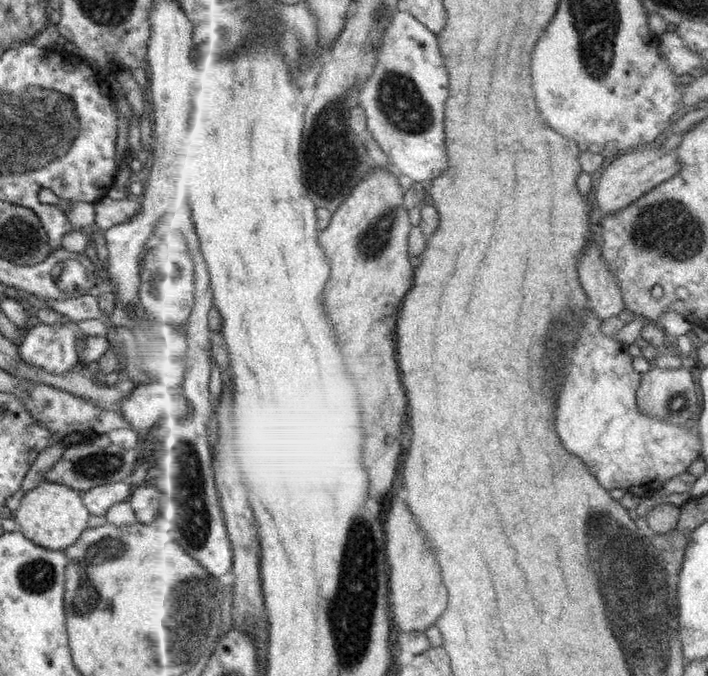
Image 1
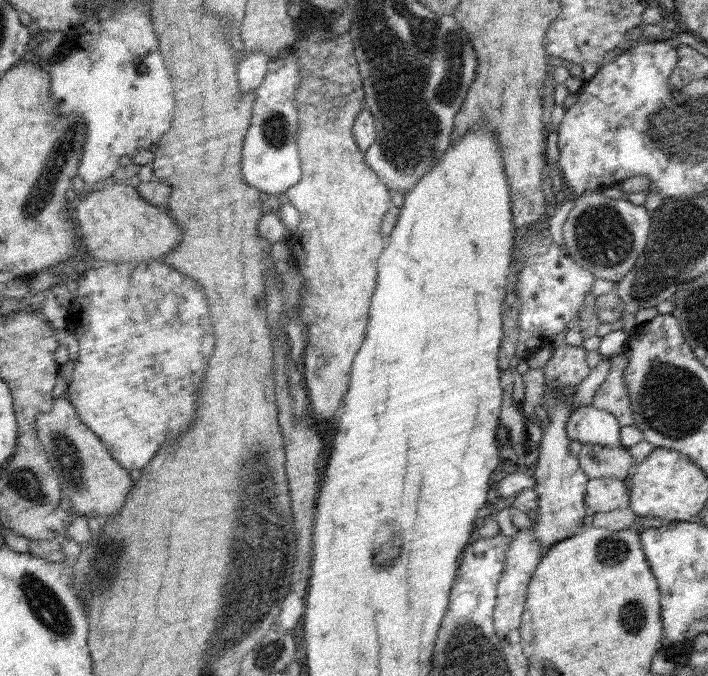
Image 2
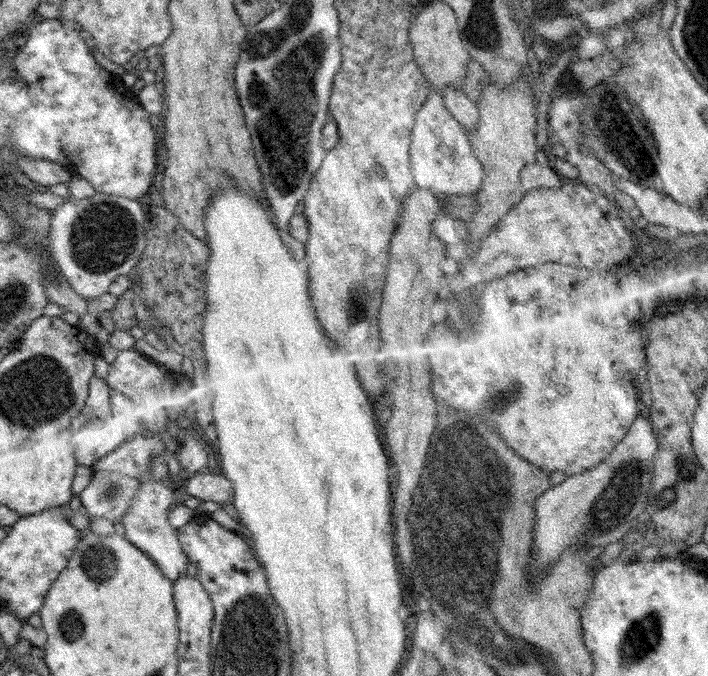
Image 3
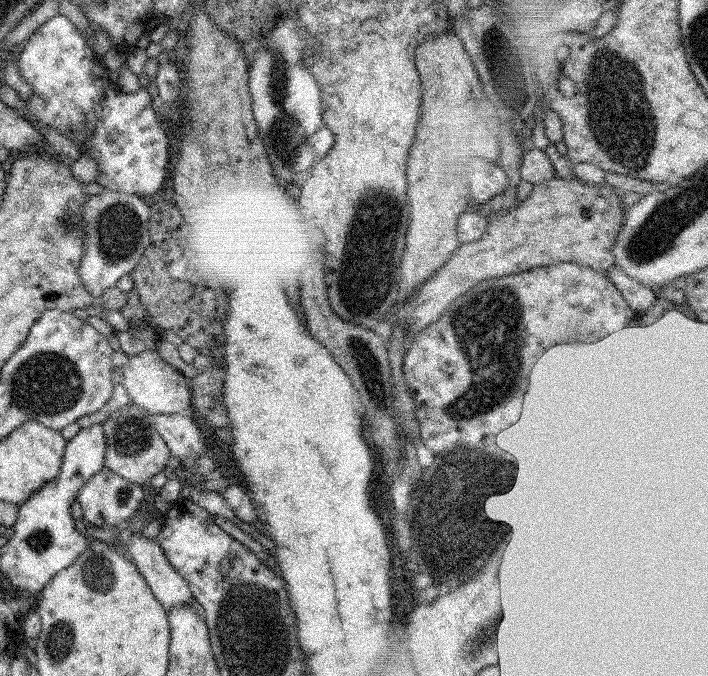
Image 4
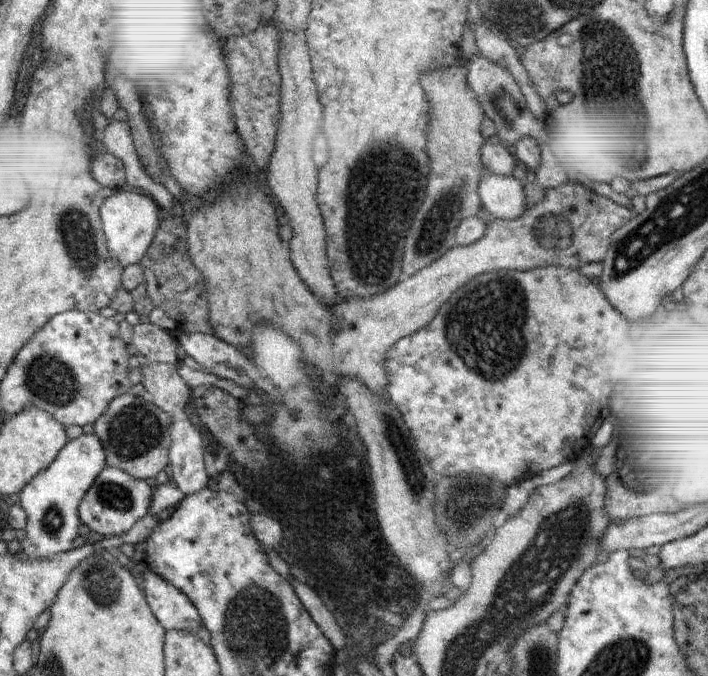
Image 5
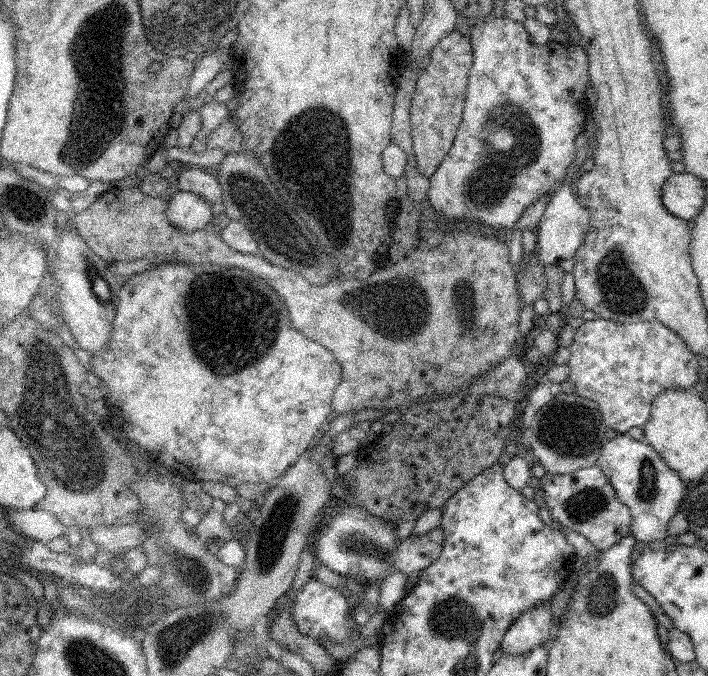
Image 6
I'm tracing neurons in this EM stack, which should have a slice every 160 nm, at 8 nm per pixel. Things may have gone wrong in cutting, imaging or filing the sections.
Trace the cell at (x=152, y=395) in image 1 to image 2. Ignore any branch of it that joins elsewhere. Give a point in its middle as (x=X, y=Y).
(x=588, y=425)

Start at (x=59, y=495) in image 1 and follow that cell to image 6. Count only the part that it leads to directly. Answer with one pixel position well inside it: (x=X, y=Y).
(x=677, y=430)

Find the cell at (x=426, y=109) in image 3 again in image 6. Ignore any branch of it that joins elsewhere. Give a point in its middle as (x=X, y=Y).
(x=188, y=213)

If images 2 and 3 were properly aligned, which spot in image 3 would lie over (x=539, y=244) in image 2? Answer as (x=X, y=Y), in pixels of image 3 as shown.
(x=163, y=245)

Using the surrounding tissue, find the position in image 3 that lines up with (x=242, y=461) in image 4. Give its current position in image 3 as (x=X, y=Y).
(x=247, y=460)

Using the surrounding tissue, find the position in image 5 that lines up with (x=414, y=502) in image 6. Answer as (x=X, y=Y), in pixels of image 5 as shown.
(x=293, y=502)

